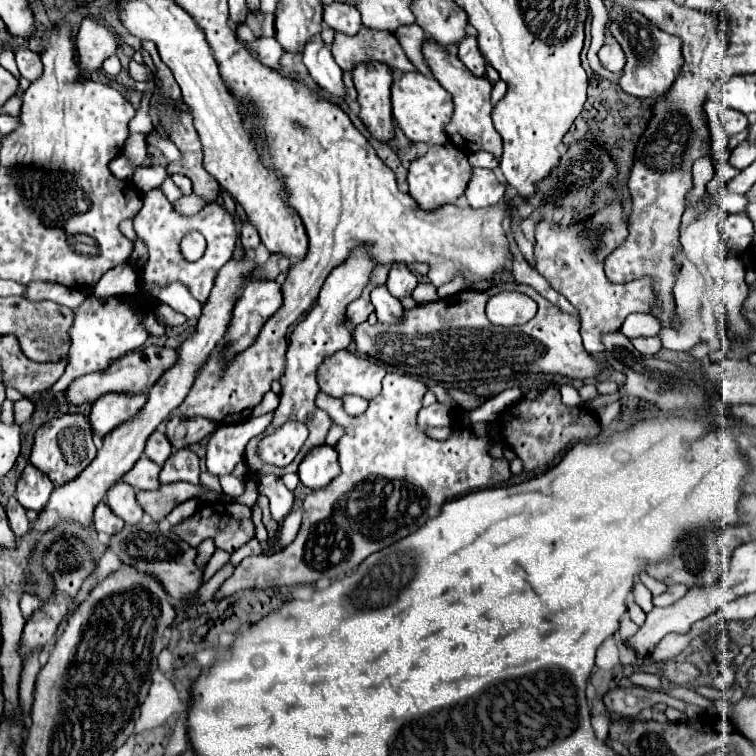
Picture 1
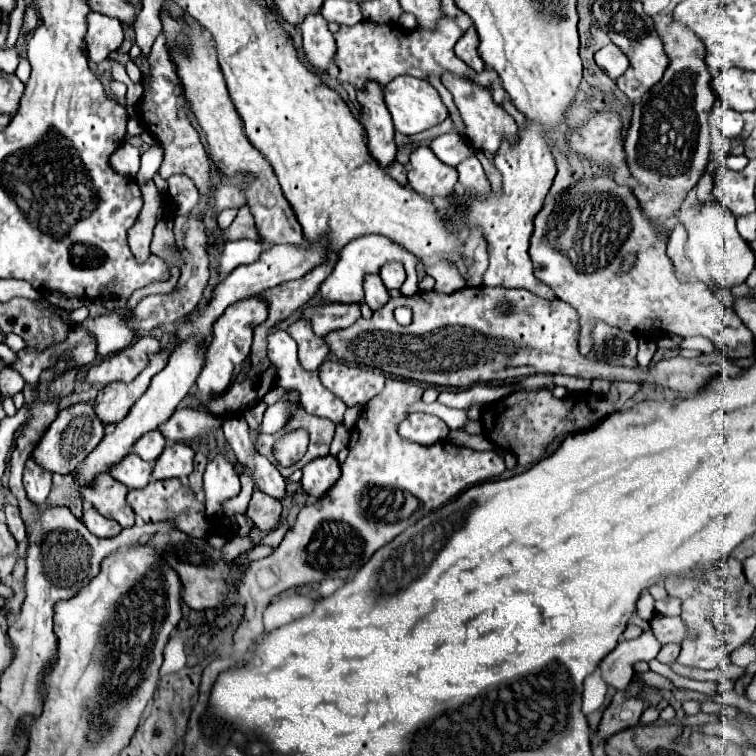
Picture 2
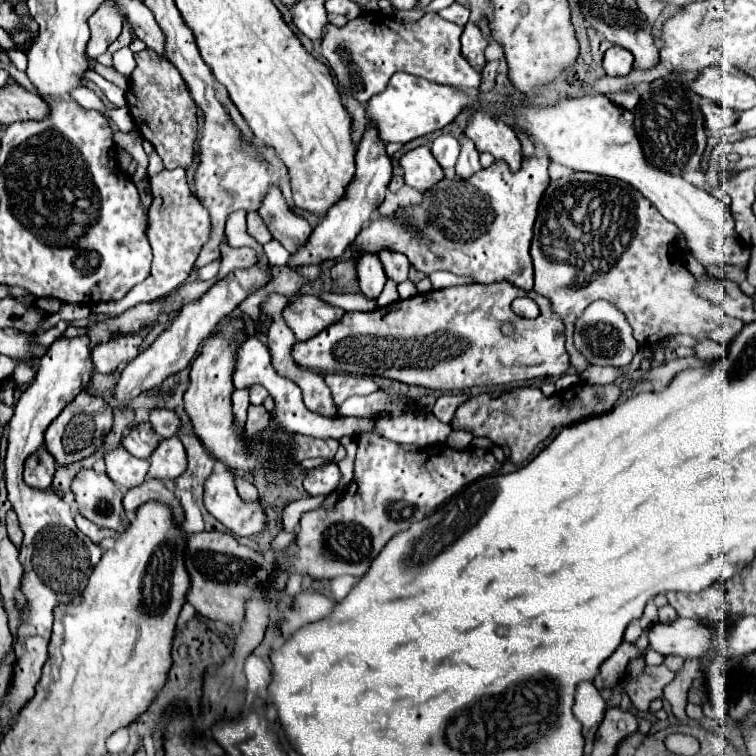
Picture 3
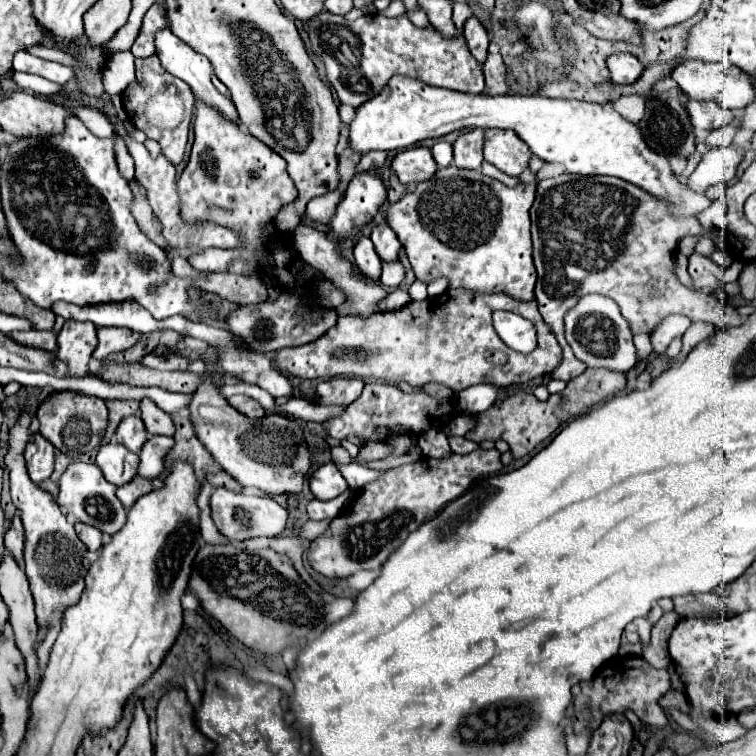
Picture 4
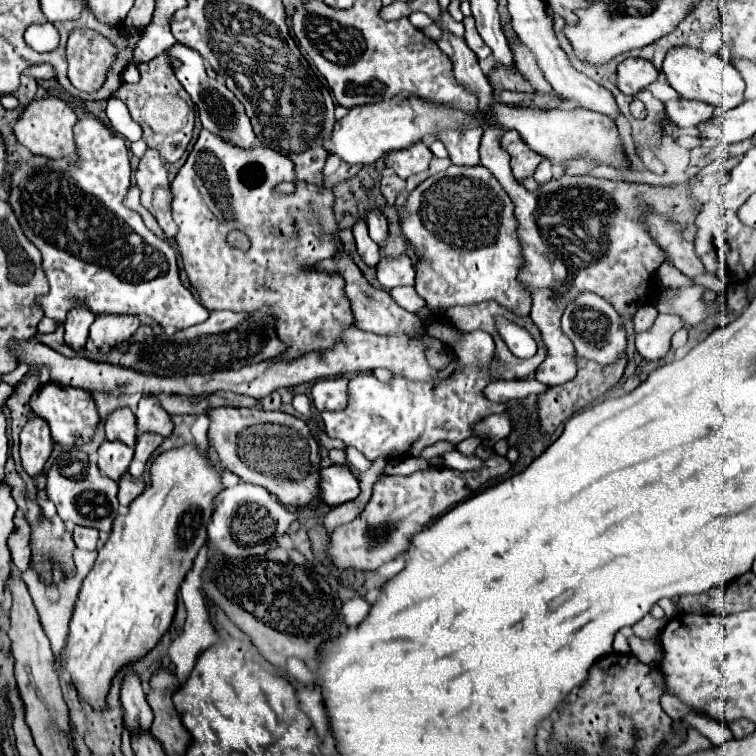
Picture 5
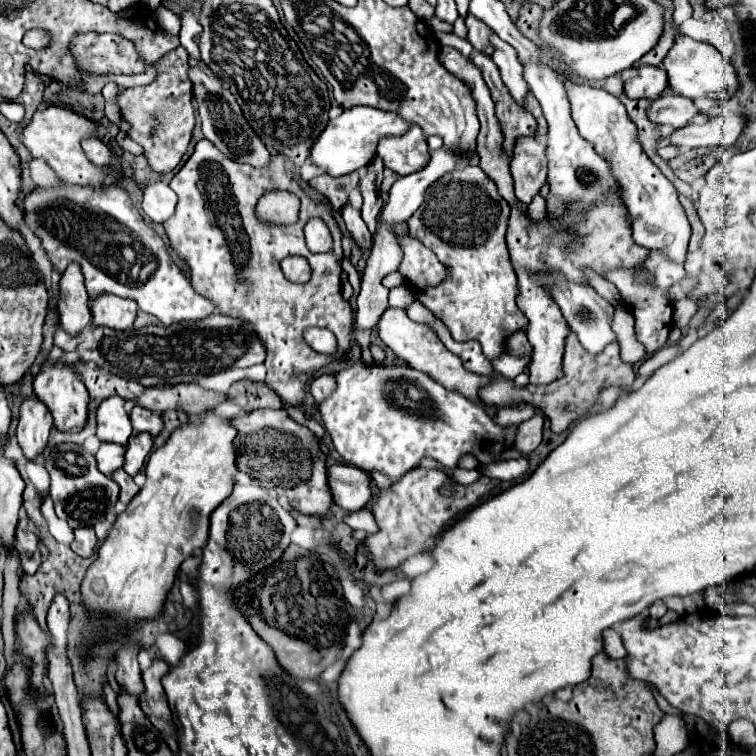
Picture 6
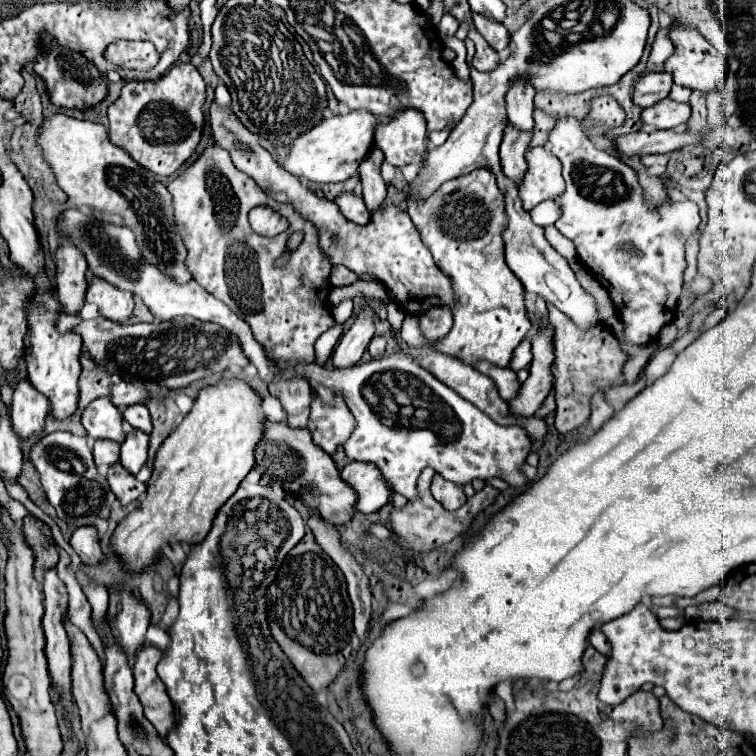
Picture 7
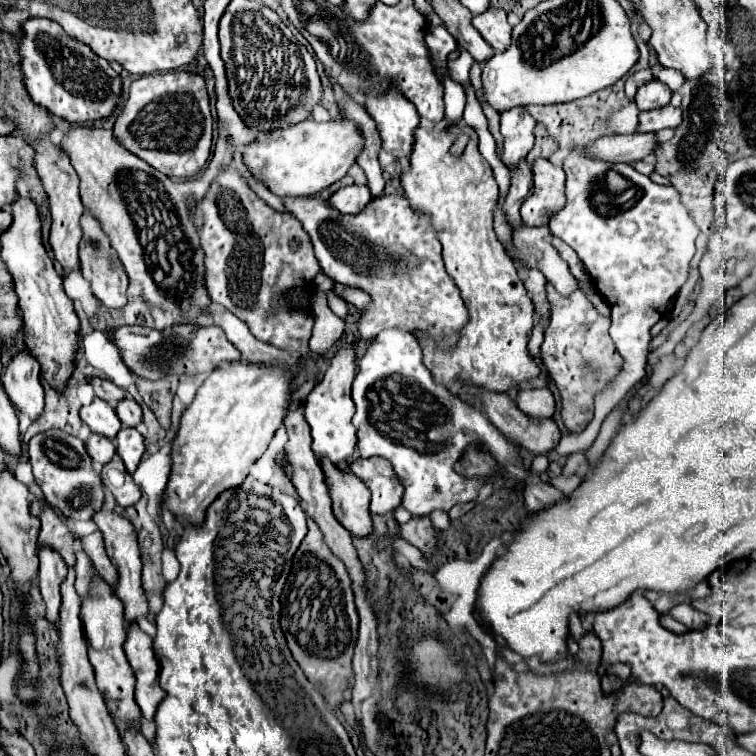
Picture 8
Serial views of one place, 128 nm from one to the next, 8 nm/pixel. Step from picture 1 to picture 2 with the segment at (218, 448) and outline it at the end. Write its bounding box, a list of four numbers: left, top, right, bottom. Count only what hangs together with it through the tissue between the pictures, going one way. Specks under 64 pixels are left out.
[204,398,292,516]

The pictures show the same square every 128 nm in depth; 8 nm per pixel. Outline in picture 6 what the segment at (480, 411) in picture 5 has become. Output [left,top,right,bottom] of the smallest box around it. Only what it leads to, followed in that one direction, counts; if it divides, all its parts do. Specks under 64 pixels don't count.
[318,354,528,482]

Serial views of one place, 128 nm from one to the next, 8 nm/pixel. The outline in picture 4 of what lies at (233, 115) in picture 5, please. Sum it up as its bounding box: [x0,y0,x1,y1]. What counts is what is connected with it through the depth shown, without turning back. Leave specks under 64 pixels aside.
[154,28,238,120]

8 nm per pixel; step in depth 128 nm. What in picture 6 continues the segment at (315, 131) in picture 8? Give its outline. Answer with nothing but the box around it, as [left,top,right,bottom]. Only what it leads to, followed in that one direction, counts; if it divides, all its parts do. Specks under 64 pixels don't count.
[310,106,410,176]

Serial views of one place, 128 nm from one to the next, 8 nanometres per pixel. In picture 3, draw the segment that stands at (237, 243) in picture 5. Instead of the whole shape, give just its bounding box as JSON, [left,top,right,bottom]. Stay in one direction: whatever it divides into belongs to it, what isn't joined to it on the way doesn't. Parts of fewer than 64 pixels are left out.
[92,168,210,316]

